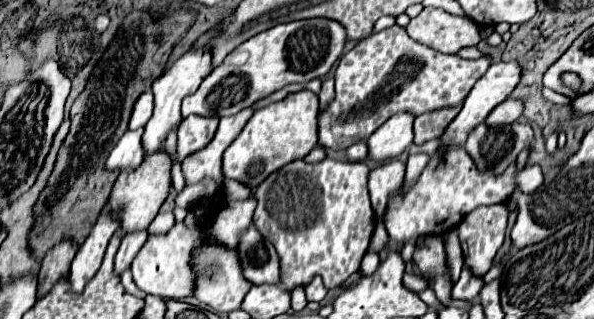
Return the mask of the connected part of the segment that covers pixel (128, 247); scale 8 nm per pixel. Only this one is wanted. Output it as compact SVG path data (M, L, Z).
M135 231L135 233L127 233L127 235L123 237L121 247L119 247L117 255L115 255L115 267L113 267L115 275L121 275L121 271L129 269L133 257L135 257L137 251L143 247L143 243L147 241L147 237L149 237L147 231Z

